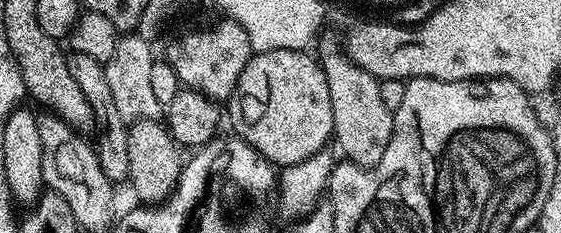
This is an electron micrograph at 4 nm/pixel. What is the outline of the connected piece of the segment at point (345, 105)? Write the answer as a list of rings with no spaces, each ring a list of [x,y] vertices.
[[[341,52],[331,54],[325,60],[322,59],[321,65],[329,84],[329,100],[333,108],[333,142],[343,149],[342,157],[354,166],[368,168],[376,166],[381,156],[385,156],[385,148],[389,148],[389,140],[395,127],[394,113],[389,108],[385,108],[385,103],[381,101],[380,79],[365,72],[365,68],[353,64],[351,59]]]

